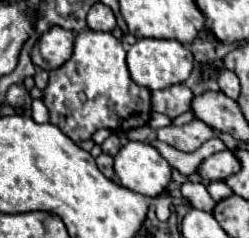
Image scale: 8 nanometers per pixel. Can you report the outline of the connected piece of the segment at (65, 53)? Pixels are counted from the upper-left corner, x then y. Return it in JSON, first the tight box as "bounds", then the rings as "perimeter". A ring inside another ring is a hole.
{"bounds":[31,27,75,71],"perimeter":[[[51,27],[35,43],[35,47],[31,51],[31,59],[37,67],[41,67],[45,71],[53,71],[71,57],[73,45],[75,45],[73,31],[67,31],[63,27]]]}

